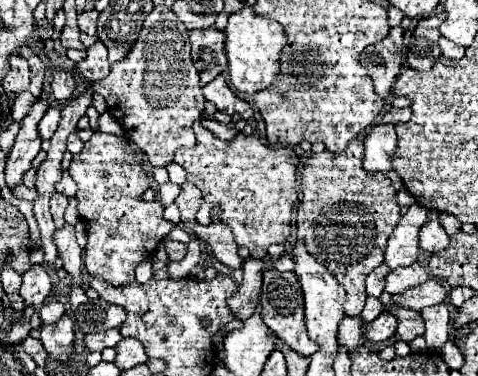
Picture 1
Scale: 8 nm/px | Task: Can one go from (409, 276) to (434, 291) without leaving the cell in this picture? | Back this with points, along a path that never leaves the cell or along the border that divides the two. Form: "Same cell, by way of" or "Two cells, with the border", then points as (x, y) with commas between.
Two cells, with the border (392, 295), (405, 292), (406, 290), (413, 288), (414, 286), (418, 286), (418, 284), (423, 284), (424, 282), (427, 282), (431, 277)

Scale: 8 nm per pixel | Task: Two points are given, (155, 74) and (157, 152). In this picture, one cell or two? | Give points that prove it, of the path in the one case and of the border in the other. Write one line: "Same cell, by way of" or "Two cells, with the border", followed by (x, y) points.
Same cell, by way of (175, 110), (165, 114)

